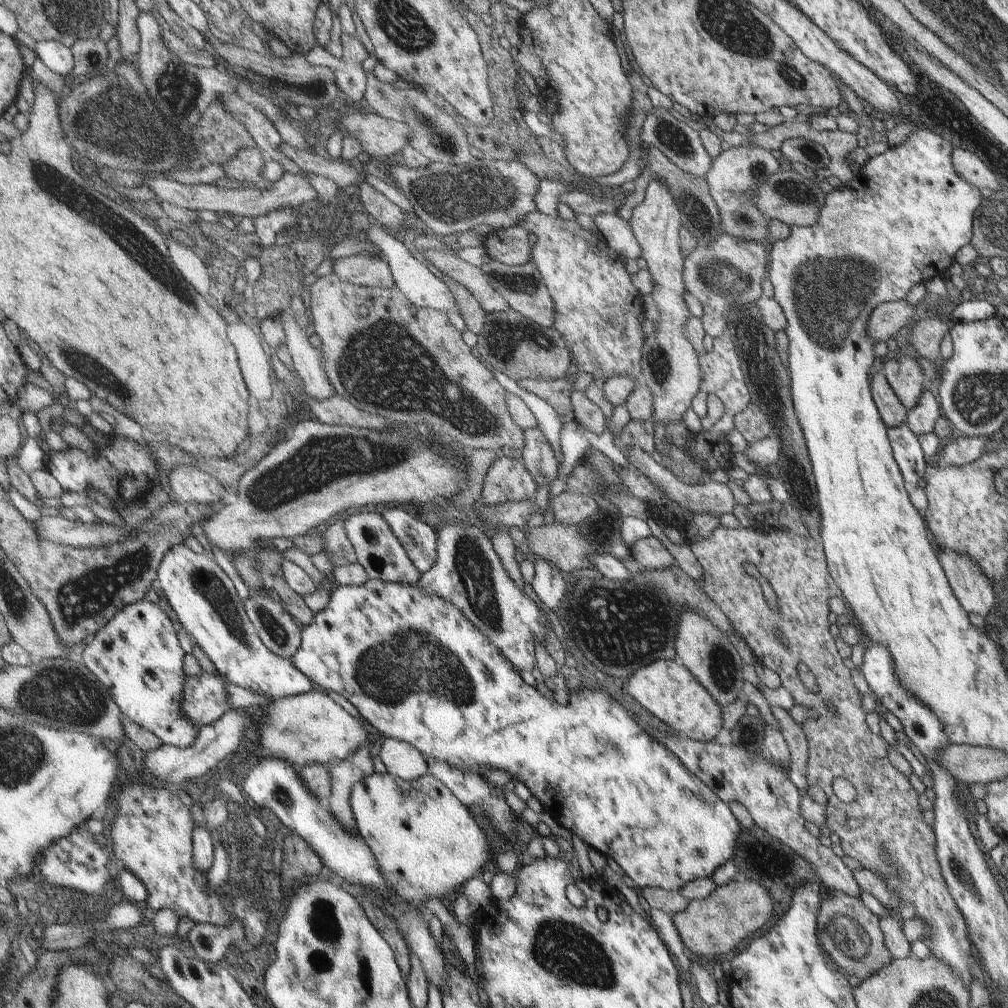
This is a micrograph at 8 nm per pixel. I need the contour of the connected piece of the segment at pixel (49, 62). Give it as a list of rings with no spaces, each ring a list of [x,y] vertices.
[[[60,41],[36,42],[38,57],[53,71],[67,79],[74,77],[76,56],[72,47]]]

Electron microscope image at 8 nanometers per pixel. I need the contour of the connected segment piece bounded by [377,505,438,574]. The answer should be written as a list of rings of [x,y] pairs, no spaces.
[[[387,505],[382,512],[379,509],[377,511],[418,573],[424,573],[432,564],[437,564],[437,536],[434,536],[432,528],[426,522],[414,518],[404,508],[388,508]]]

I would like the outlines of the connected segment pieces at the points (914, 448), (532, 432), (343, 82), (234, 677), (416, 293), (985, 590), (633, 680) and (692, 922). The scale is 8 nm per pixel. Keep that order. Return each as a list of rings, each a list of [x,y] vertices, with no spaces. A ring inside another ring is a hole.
[[[902,422],[900,426],[890,426],[889,430],[901,474],[905,476],[907,485],[914,488],[925,478],[927,470],[927,458],[919,437],[910,430],[907,422]]]
[[[538,428],[526,430],[524,436],[522,462],[526,471],[538,488],[552,484],[557,478],[558,463],[554,452],[547,447],[548,439]]]
[[[344,31],[341,35],[341,43],[343,50],[341,59],[330,56],[328,50],[326,50],[324,46],[320,45],[318,45],[315,50],[312,50],[310,53],[306,54],[306,56],[310,62],[315,63],[319,61],[319,63],[328,66],[332,72],[334,72],[337,86],[345,94],[344,98],[352,98],[352,100],[358,101],[365,94],[366,77],[362,68],[362,62],[368,57],[368,51],[362,45],[357,35],[354,37],[345,33]]]
[[[184,544],[177,545],[169,550],[169,554],[162,562],[159,579],[170,606],[178,618],[179,626],[188,631],[189,636],[230,682],[258,693],[267,693],[274,701],[314,691],[314,682],[304,671],[297,668],[297,664],[292,659],[276,654],[262,641],[260,632],[250,619],[245,601],[240,598],[236,590],[234,580],[210,555],[198,554]]]
[[[374,223],[362,231],[361,236],[370,241],[378,249],[382,250],[382,258],[388,263],[392,271],[397,287],[410,303],[418,307],[428,307],[434,311],[440,312],[448,318],[450,324],[462,329],[463,332],[467,329],[465,321],[462,319],[459,307],[457,306],[456,298],[452,295],[449,287],[443,282],[441,276],[436,274],[426,262],[419,259],[408,247],[407,243],[401,243],[392,234],[389,234],[378,223]]]
[[[949,549],[942,550],[942,567],[945,568],[953,594],[969,614],[986,618],[996,602],[992,584],[988,582],[990,578],[982,572],[980,564],[968,555],[957,554]]]
[[[661,659],[639,669],[628,680],[628,693],[674,732],[694,741],[715,741],[723,728],[722,706],[693,672],[677,659]]]
[[[744,876],[717,887],[710,896],[696,904],[690,901],[686,910],[672,916],[683,945],[694,956],[732,952],[732,948],[736,948],[750,934],[758,932],[772,916],[772,898],[768,890],[760,882],[746,880]]]

